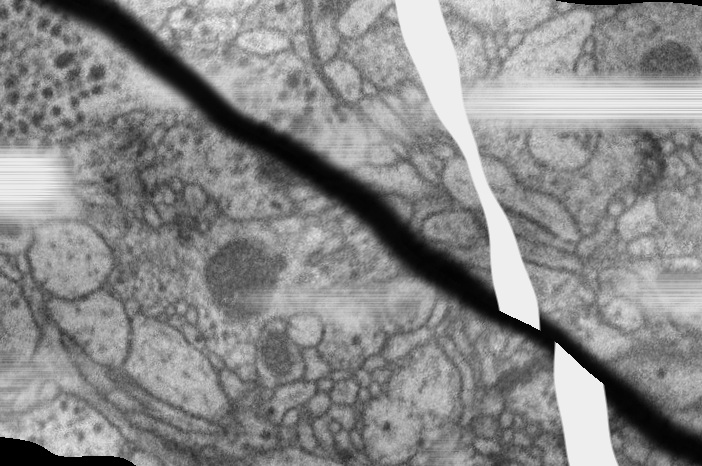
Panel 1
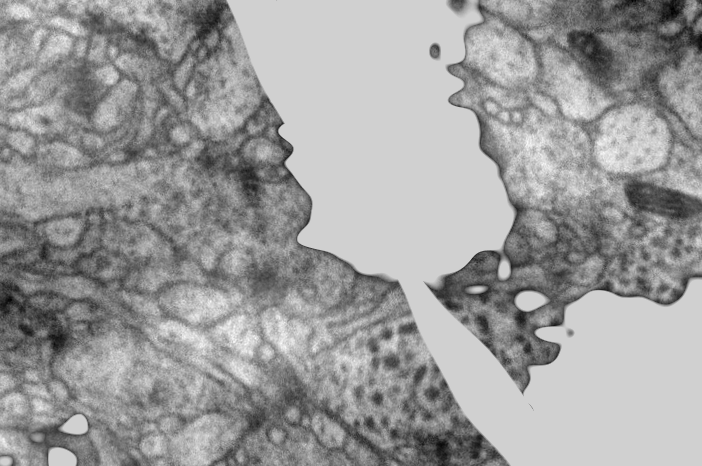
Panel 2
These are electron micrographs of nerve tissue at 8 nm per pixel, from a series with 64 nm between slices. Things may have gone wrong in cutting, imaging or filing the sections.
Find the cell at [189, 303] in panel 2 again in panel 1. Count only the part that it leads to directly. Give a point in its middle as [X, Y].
[453, 225]

